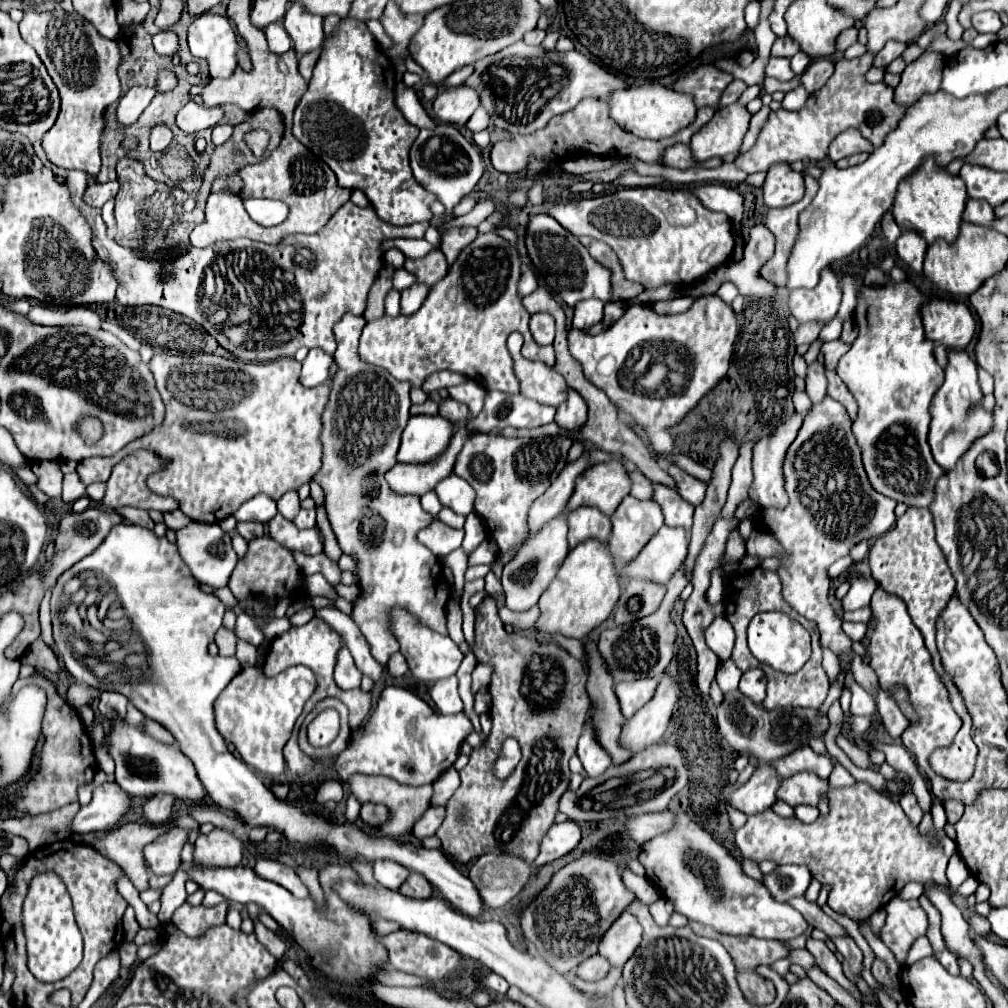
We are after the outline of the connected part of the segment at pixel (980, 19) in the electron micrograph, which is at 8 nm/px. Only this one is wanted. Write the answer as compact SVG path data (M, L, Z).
M976 12L972 16L972 28L976 28L978 32L998 32L1002 28L1000 16L996 12Z

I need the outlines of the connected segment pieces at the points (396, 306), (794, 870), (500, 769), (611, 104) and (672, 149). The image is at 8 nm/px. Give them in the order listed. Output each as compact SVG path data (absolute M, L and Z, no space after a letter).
M390 290L388 292L388 316L396 318L400 314L400 292L398 290Z
M778 866L776 872L764 876L764 884L778 902L786 902L792 896L802 896L812 880L806 866Z
M514 738L504 740L504 744L502 744L502 748L500 748L500 754L498 754L498 758L494 760L494 764L492 764L494 776L496 776L498 780L506 780L506 778L510 776L510 772L514 772L516 764L520 762L520 756L522 756L522 752L520 752L518 742L516 742Z
M644 84L614 90L608 98L608 108L612 120L616 120L620 128L632 132L638 138L650 138L650 140L670 138L696 118L696 106L688 94L674 92L672 88L664 88L660 84Z
M674 144L674 146L668 146L664 152L662 152L662 164L666 166L674 166L674 168L688 168L688 166L696 166L694 160L692 160L692 154L690 154L690 148L686 144Z

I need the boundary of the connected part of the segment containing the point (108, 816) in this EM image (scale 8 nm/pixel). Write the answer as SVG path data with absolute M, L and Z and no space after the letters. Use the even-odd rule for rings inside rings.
M108 782L94 790L92 802L82 806L72 818L72 834L90 834L102 828L114 828L130 810L128 794L116 784Z

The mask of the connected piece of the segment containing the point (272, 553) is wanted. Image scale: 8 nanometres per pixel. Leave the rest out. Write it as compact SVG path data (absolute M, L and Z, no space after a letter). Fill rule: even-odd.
M268 534L256 540L248 542L248 554L244 560L240 560L230 576L228 588L232 590L232 594L238 600L244 600L248 596L256 596L256 598L264 598L272 604L276 604L280 598L292 598L296 594L302 592L302 584L300 584L300 568L294 562L290 550L286 550L284 546L276 544L276 540L272 540Z

